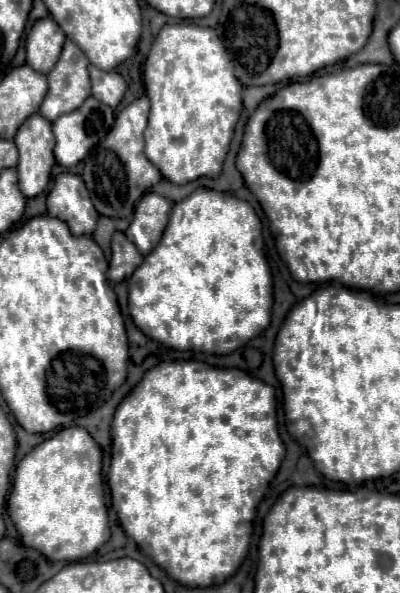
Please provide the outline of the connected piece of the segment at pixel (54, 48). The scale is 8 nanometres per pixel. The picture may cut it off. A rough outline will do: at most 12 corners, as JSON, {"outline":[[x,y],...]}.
{"outline":[[38,19],[26,37],[26,63],[48,73],[66,35]]}

